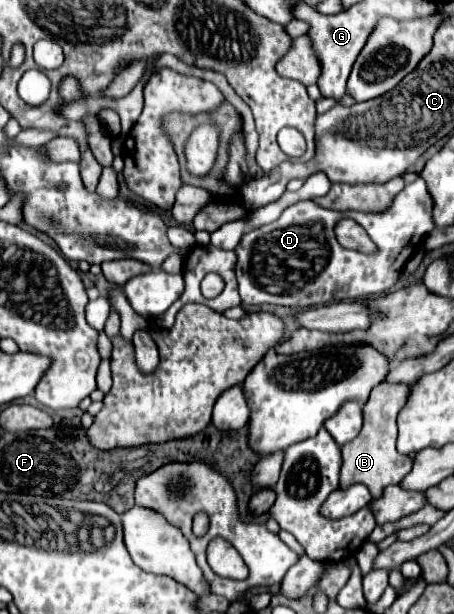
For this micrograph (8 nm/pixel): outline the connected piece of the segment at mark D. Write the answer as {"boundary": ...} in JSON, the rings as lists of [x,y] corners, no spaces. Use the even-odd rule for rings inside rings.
{"boundary":[[[417,177],[411,185],[405,185],[405,189],[393,199],[393,203],[381,211],[381,213],[361,213],[361,211],[333,211],[325,209],[313,201],[297,201],[295,205],[287,207],[281,217],[269,225],[263,225],[247,235],[243,235],[241,243],[237,245],[237,281],[239,281],[239,295],[245,305],[283,305],[291,309],[311,309],[321,307],[327,303],[339,303],[339,301],[355,301],[355,299],[369,299],[375,295],[381,295],[389,291],[399,275],[405,263],[411,259],[411,255],[423,245],[425,237],[433,231],[433,219],[431,219],[431,195],[427,195],[427,185],[421,177]],[[339,219],[355,219],[371,241],[377,245],[375,253],[359,253],[353,249],[345,249],[337,243],[333,227]]]}

